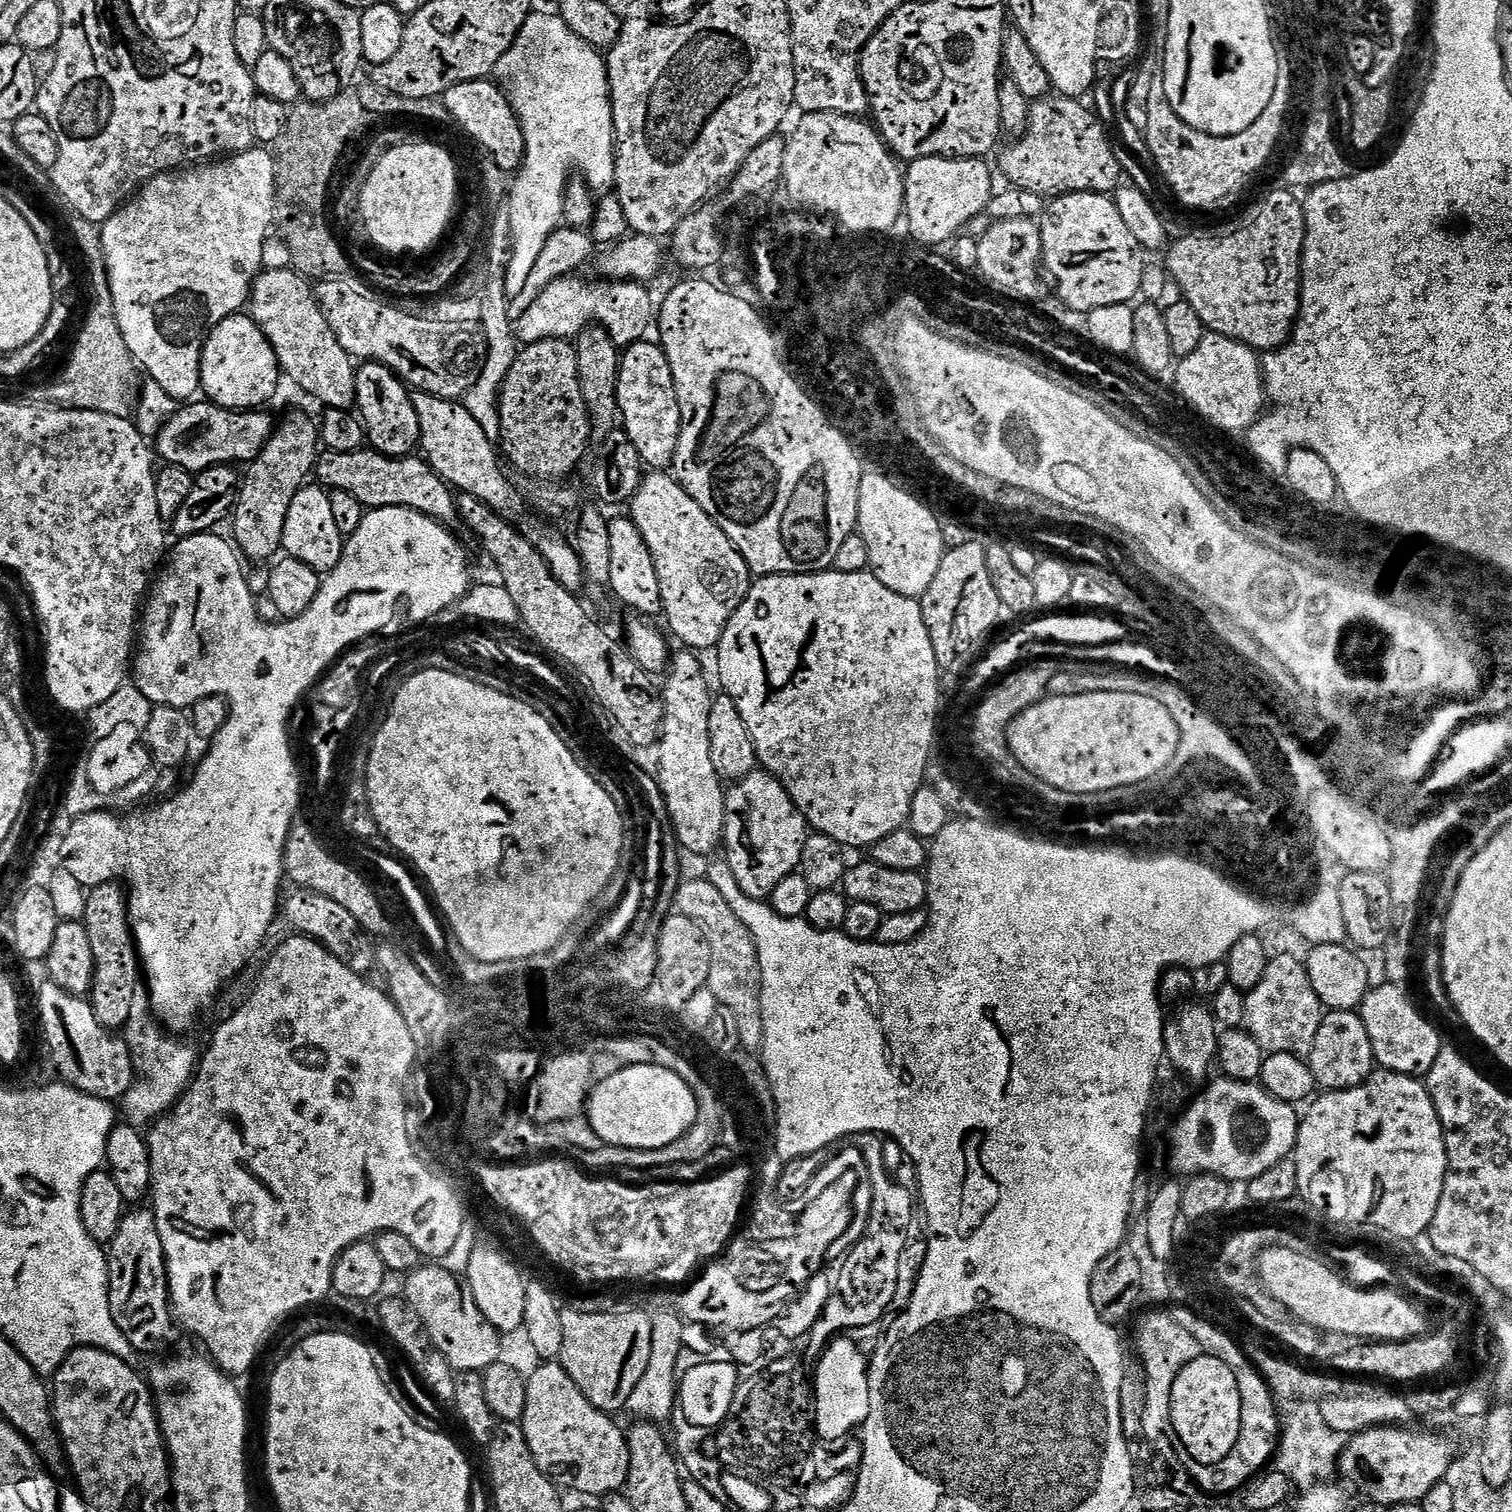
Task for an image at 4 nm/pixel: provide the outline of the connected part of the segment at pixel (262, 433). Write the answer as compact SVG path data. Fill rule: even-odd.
M188 402L180 406L175 413L160 428L160 432L154 437L154 452L160 456L165 465L184 468L186 471L199 474L208 468L220 465L235 465L235 460L251 462L266 446L274 431L274 420L264 413L264 410L233 410L230 408L220 408L217 404L203 402Z

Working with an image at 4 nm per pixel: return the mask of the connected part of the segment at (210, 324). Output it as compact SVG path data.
M253 146L247 152L238 152L215 162L204 162L199 166L188 166L183 170L165 172L148 181L135 196L131 197L120 209L109 218L100 229L104 261L108 271L110 294L114 298L114 314L118 318L118 330L122 330L122 338L126 338L126 346L132 359L141 369L148 371L147 379L153 384L162 386L162 390L177 402L188 402L193 399L200 387L200 351L204 341L212 329L218 327L228 316L235 316L240 308L249 303L250 293L258 276L262 272L262 248L264 240L270 236L276 214L276 158L267 147Z

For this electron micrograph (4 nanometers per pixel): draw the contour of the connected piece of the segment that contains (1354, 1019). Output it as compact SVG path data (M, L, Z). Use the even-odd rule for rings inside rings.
M1329 1011L1322 1026L1318 1026L1318 1034L1314 1037L1314 1050L1310 1050L1306 1059L1321 1089L1341 1092L1344 1088L1357 1088L1364 1083L1374 1071L1376 1058L1359 1011Z

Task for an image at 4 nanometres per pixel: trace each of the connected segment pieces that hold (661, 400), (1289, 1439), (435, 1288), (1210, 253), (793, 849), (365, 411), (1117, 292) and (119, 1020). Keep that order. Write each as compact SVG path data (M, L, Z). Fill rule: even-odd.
M643 340L625 349L618 373L616 398L623 431L634 442L645 467L653 471L669 469L676 456L681 416L671 368L659 345Z
M1278 1388L1272 1389L1272 1395L1276 1400L1275 1413L1279 1418L1281 1433L1274 1456L1275 1471L1289 1477L1301 1493L1311 1492L1317 1485L1333 1479L1338 1466L1337 1458L1344 1451L1346 1437L1340 1432L1330 1431L1323 1427L1319 1403L1291 1400L1288 1396L1282 1396L1277 1392ZM1307 1426L1315 1426L1318 1430L1312 1430ZM1317 1445L1322 1446L1324 1454L1314 1452L1313 1448Z
M420 1266L407 1277L408 1285L405 1286L403 1295L406 1303L428 1333L431 1347L439 1355L450 1362L456 1372L483 1373L501 1359L500 1340L501 1333L497 1332L490 1322L476 1308L471 1295L466 1294L463 1283L460 1284L448 1272L439 1272L439 1267Z
M1288 190L1284 192L1272 192L1264 200L1264 209L1260 212L1260 217L1253 224L1245 226L1241 232L1232 232L1229 236L1184 236L1176 245L1173 243L1167 249L1168 262L1166 269L1169 277L1180 287L1179 294L1190 307L1194 308L1198 318L1204 324L1209 333L1224 335L1226 338L1237 340L1238 343L1244 343L1246 347L1255 349L1260 354L1267 354L1275 349L1284 347L1288 343L1293 328L1296 326L1297 319L1300 315L1300 265L1304 255L1304 206L1299 199L1295 200L1293 193Z
M764 775L760 776L760 780L748 780L748 784L744 784L744 792L740 792L740 787L736 783L727 789L724 797L722 848L723 851L728 851L726 863L729 870L734 874L738 886L750 898L764 900L760 892L765 892L770 897L775 889L772 887L772 880L782 882L784 878L799 869L804 843L807 842L809 835L808 821L801 816L800 809L792 803L788 791L775 776L771 780L764 780Z
M364 362L356 368L356 402L355 407L360 408L360 416L364 419L362 432L367 443L375 451L384 456L407 456L419 445L420 423L418 414L412 405L412 396L406 387L404 380L397 376L391 369L382 363Z
M1076 192L1055 197L1047 205L1041 223L1041 236L1045 253L1043 267L1047 275L1049 272L1057 281L1059 299L1068 308L1075 312L1089 313L1102 306L1131 303L1139 295L1146 262L1142 260L1141 247L1130 234L1115 201L1109 195Z
M119 883L103 884L87 893L82 919L90 947L94 949L94 978L90 1001L98 1022L107 1030L123 1030L128 1025L130 1010L138 999L136 987L142 984L142 965L128 921L128 897Z

